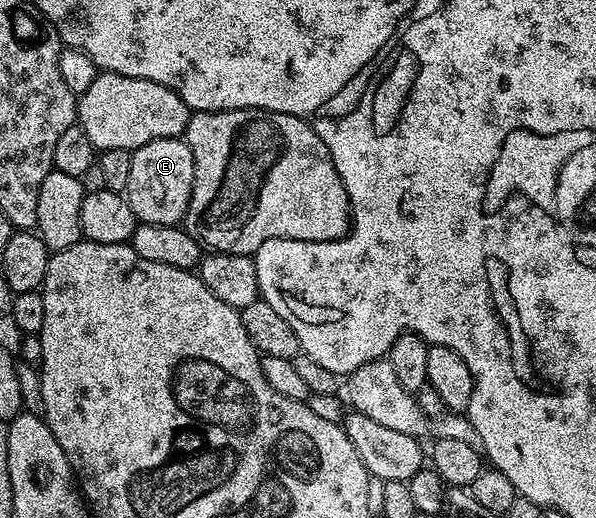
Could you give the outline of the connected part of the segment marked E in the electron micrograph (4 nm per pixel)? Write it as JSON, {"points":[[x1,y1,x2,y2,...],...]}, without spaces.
{"points":[[182,138,149,141,131,152,131,160,133,165,129,169,129,185,125,194,136,220,139,223,170,227,182,224,187,213,189,197,193,193,193,153,189,153,189,145,186,141]]}

